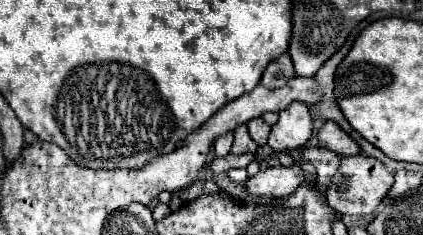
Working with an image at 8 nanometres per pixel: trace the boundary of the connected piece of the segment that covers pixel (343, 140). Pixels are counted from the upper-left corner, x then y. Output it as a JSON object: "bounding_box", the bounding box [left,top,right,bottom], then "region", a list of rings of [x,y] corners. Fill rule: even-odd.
{"bounding_box":[319,121,361,157],"region":[[[327,121],[321,129],[319,129],[319,145],[325,149],[335,151],[337,155],[349,157],[349,155],[359,155],[361,147],[333,121]]]}

